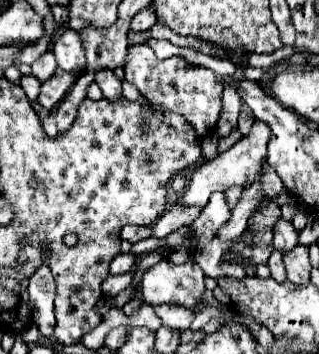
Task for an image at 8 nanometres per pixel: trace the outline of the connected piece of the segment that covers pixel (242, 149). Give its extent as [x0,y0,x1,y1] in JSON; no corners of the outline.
[178,121,270,207]

